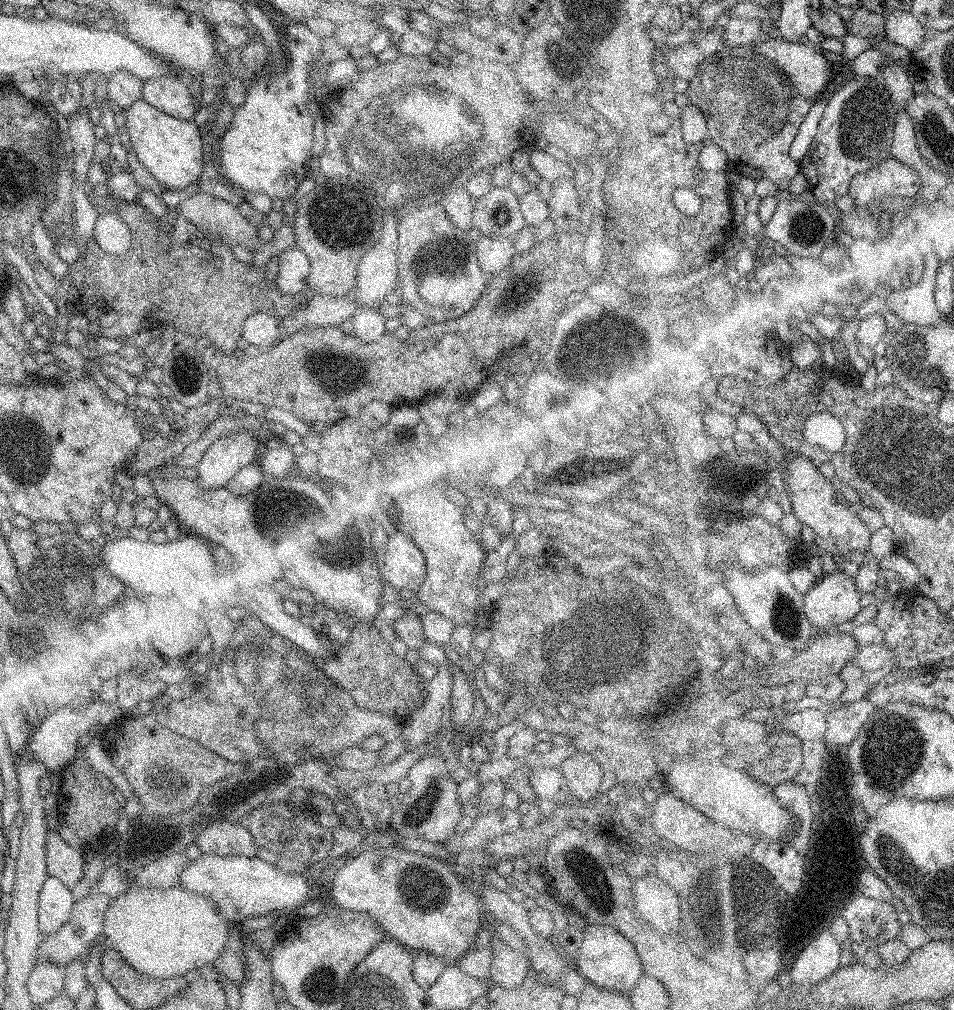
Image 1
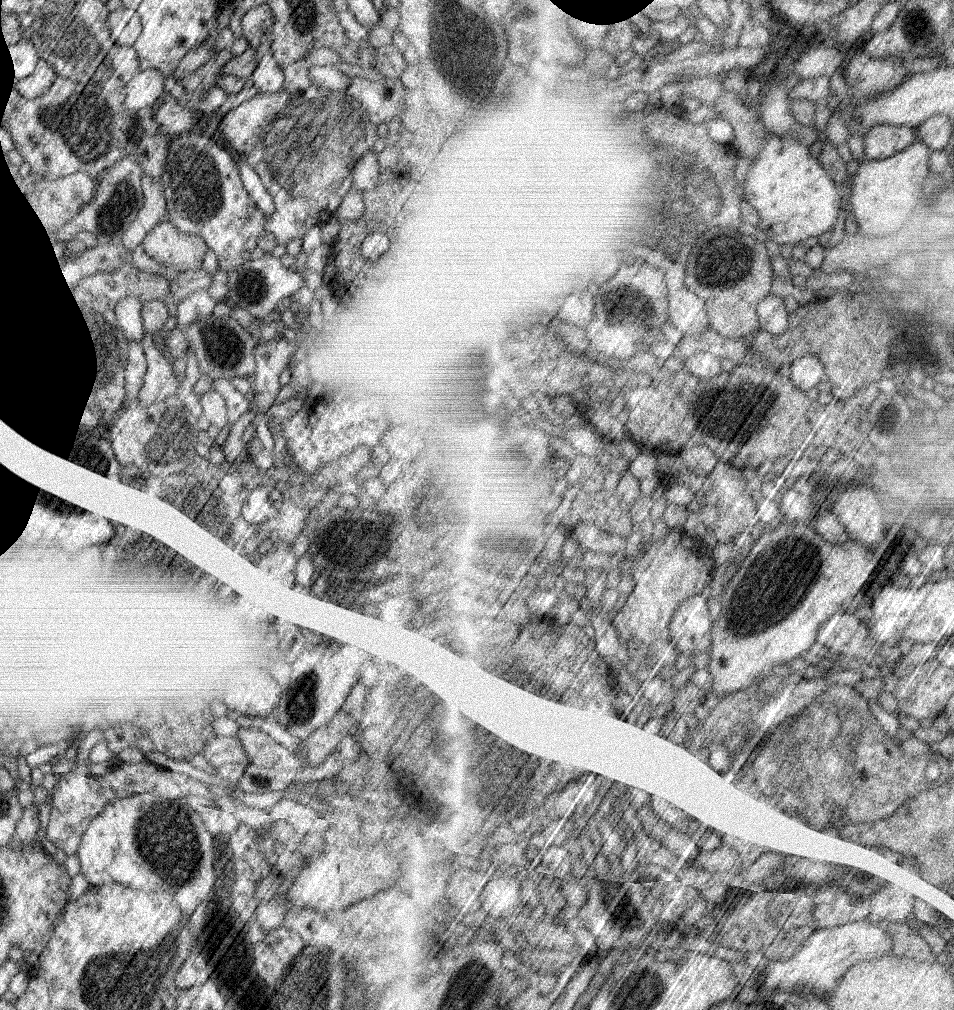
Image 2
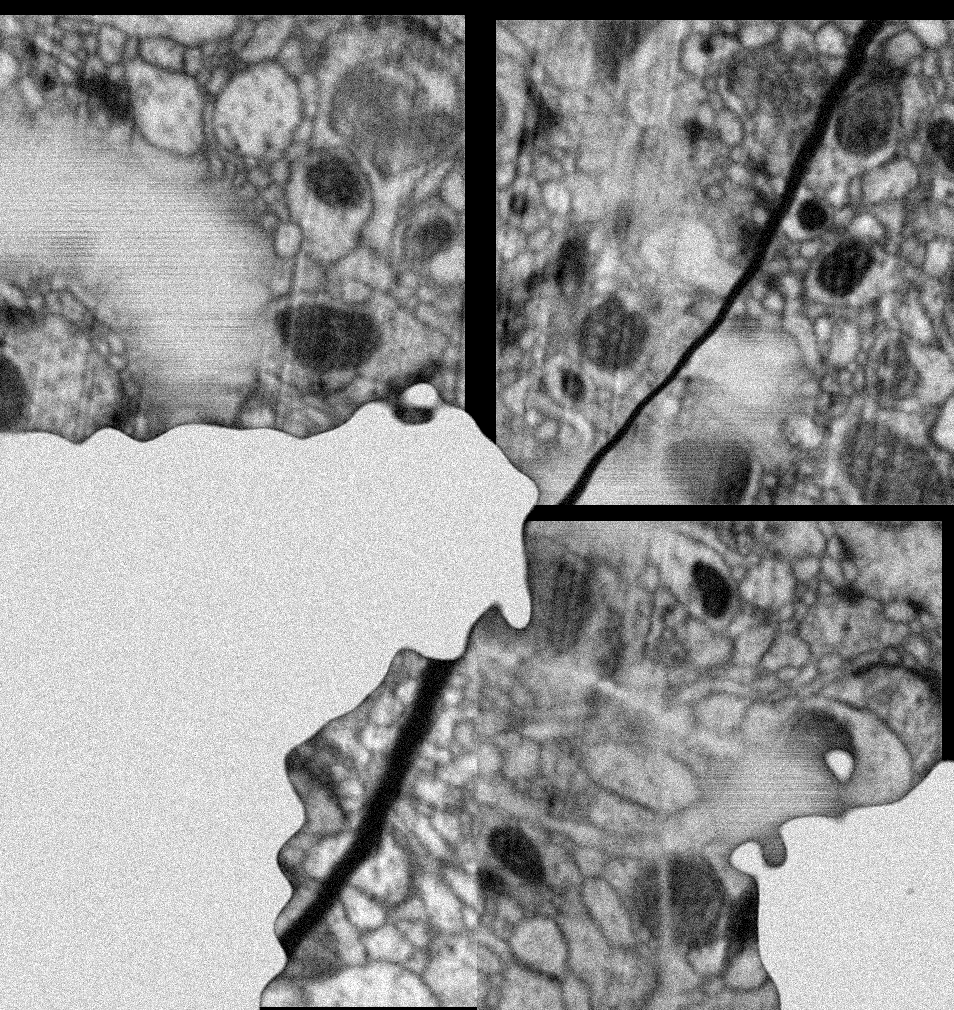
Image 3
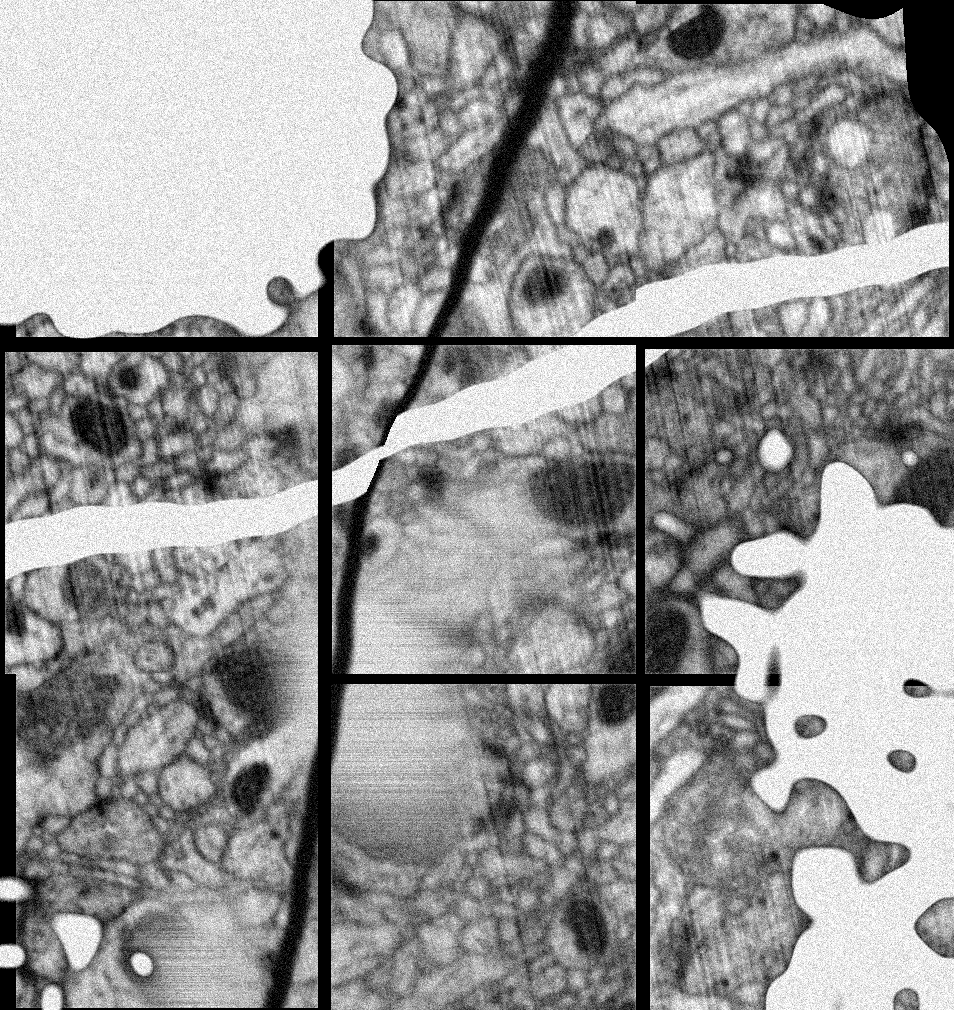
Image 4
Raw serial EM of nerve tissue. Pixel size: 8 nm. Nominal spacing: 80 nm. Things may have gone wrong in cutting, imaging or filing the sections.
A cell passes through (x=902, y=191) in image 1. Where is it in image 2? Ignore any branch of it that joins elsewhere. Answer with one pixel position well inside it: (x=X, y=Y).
(x=162, y=243)

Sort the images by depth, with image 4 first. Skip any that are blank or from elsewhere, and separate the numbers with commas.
4, 3, 2, 1

